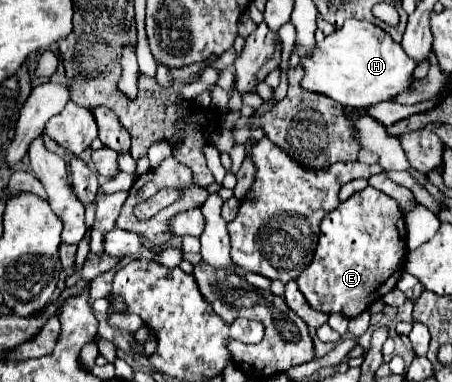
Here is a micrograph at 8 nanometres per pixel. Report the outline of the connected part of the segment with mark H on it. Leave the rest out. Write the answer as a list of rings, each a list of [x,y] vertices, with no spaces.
[[[346,20],[340,30],[334,30],[318,42],[314,54],[300,62],[306,70],[302,88],[326,94],[342,106],[368,108],[386,100],[394,100],[414,82],[416,62],[406,56],[402,46],[394,42],[380,26],[366,20]]]

